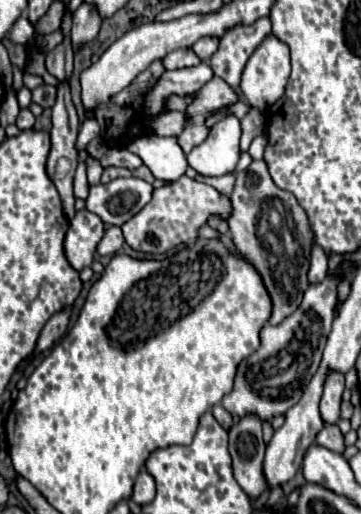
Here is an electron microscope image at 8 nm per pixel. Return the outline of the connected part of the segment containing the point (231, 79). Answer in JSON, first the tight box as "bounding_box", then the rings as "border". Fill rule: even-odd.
{"bounding_box":[208,16,272,88],"border":[[[268,16],[256,20],[254,24],[238,24],[238,28],[228,28],[220,38],[218,52],[208,62],[212,72],[236,88],[240,84],[240,74],[248,58],[262,44],[262,40],[270,36],[270,32],[272,24]]]}

